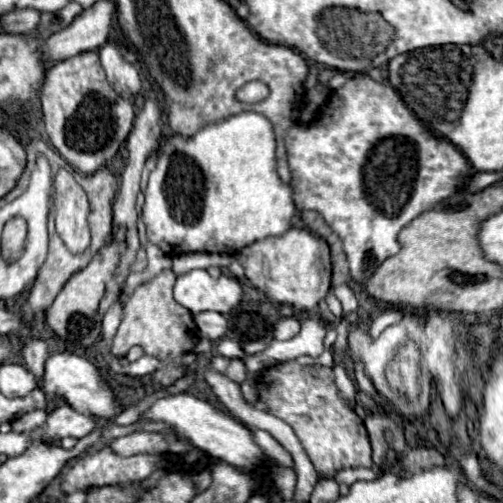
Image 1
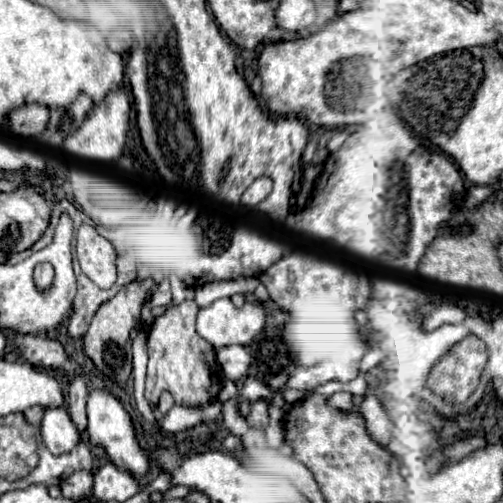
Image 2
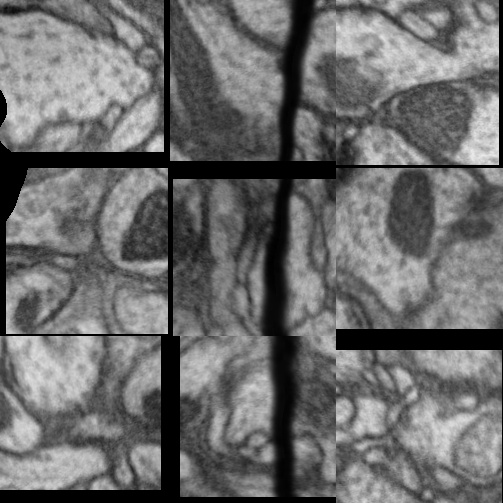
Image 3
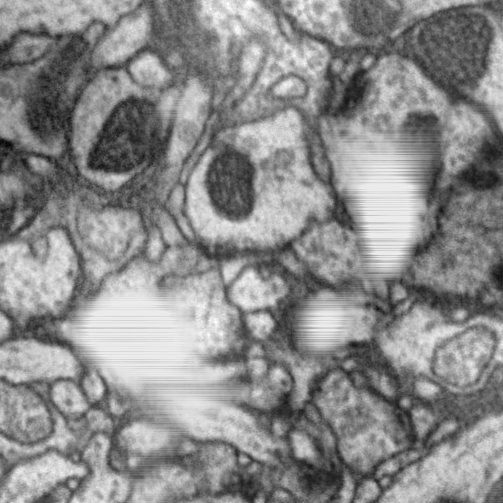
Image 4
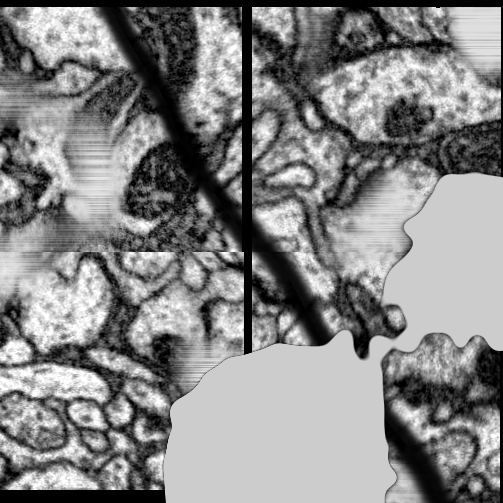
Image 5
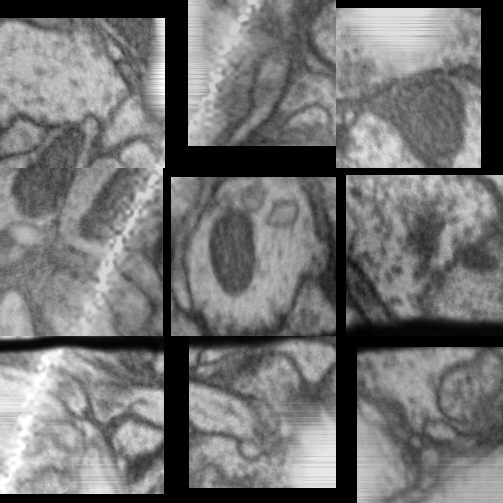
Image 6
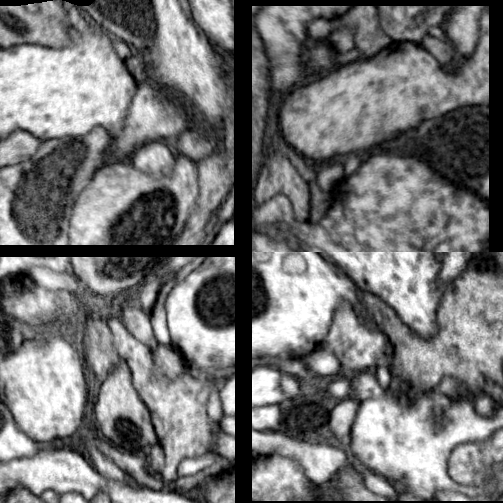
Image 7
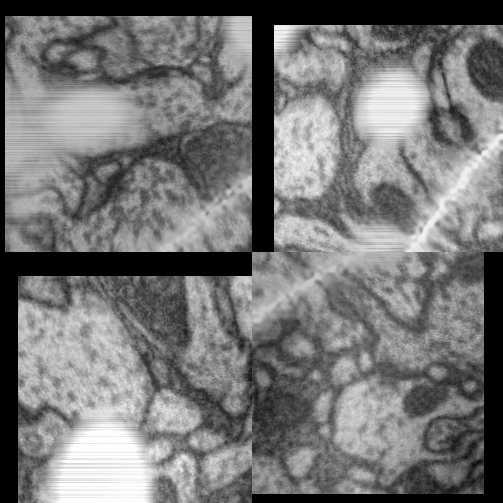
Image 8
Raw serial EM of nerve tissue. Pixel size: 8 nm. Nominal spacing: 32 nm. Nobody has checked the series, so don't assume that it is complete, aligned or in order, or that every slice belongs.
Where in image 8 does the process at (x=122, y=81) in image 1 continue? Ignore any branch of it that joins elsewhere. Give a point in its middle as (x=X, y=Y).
(x=154, y=451)

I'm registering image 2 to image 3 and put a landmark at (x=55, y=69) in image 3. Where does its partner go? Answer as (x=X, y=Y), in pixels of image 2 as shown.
(x=20, y=52)

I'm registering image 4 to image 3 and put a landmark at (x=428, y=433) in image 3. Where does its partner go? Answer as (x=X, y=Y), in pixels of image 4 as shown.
(x=412, y=342)

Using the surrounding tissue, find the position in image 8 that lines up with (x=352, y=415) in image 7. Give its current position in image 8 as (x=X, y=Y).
(x=333, y=403)

